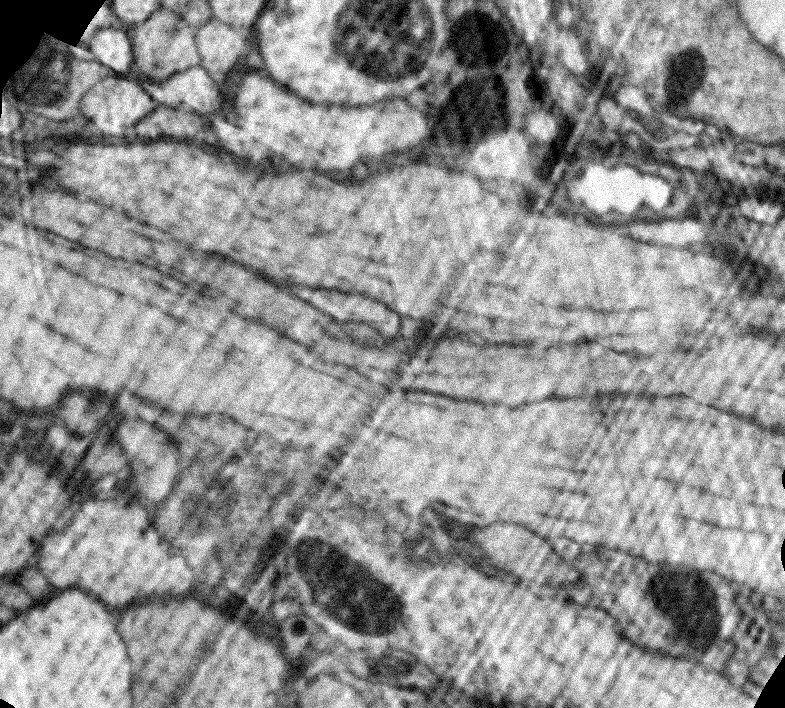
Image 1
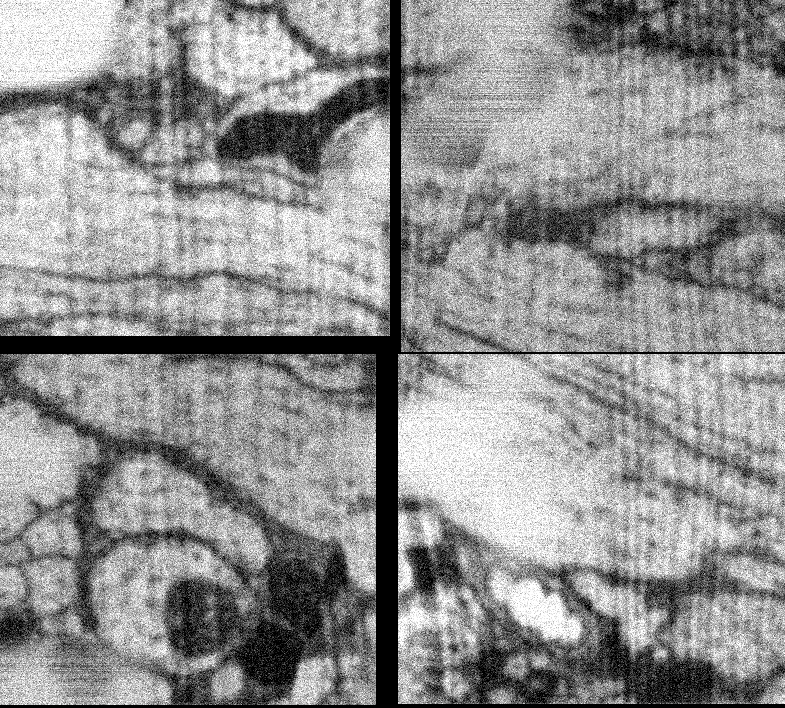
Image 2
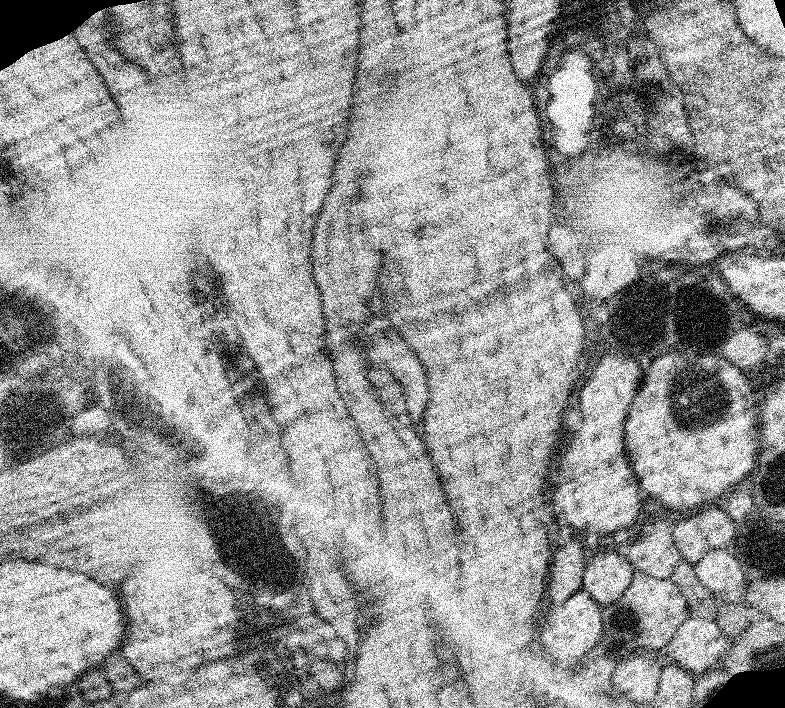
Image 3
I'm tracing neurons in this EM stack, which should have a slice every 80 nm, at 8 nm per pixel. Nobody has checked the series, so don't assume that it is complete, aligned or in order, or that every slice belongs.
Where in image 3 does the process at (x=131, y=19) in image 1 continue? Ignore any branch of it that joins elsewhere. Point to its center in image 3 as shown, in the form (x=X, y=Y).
(x=695, y=647)

